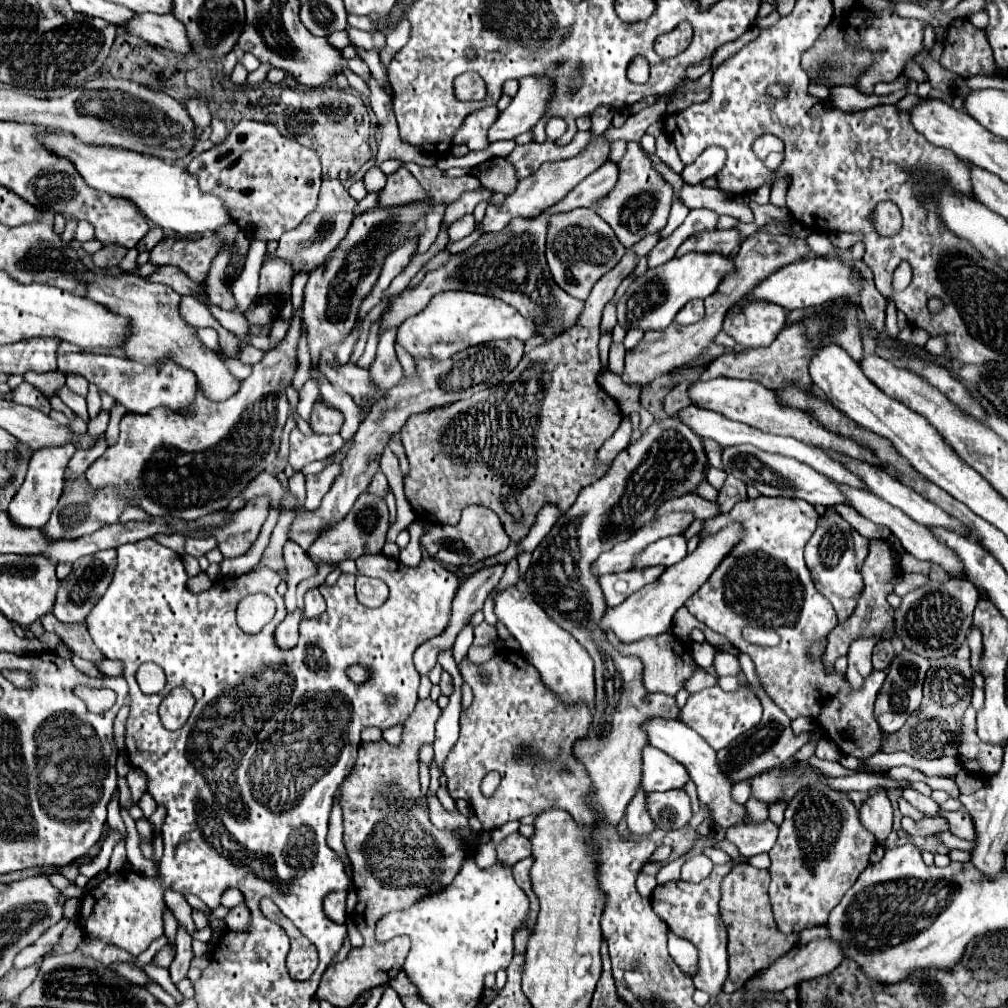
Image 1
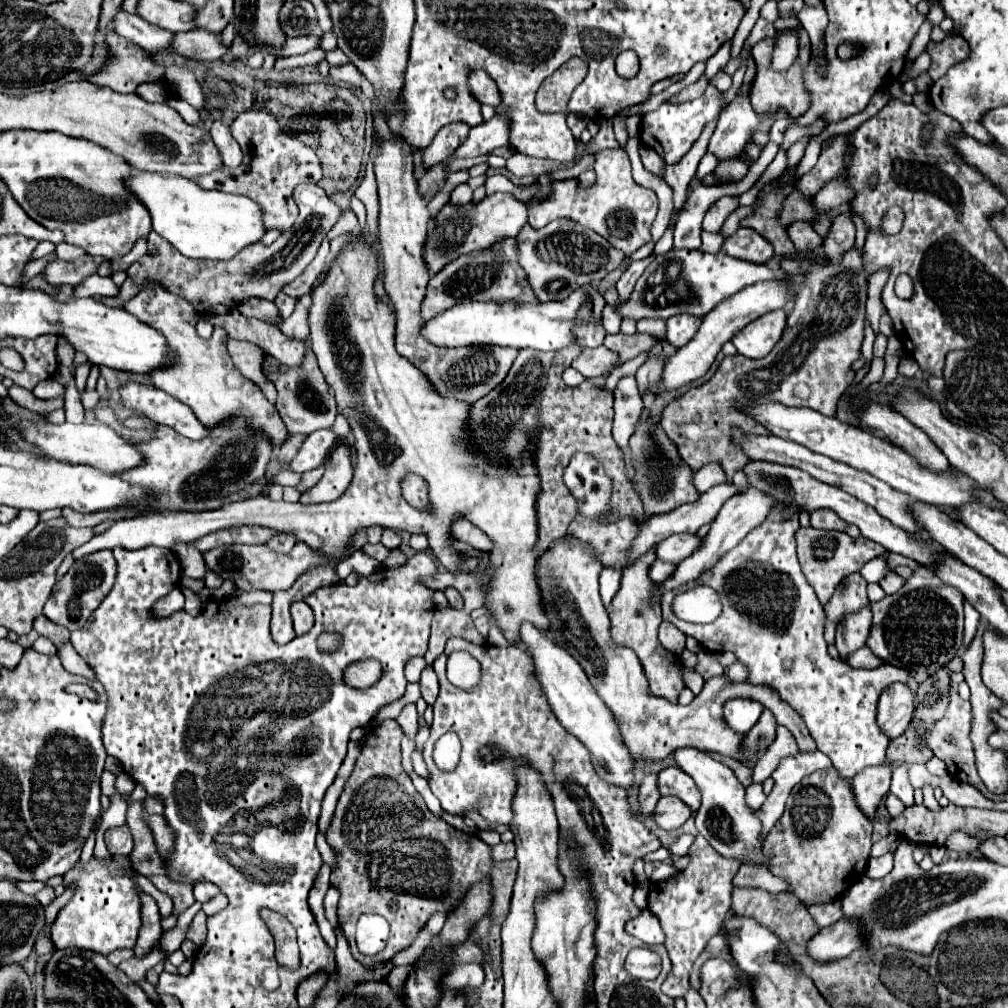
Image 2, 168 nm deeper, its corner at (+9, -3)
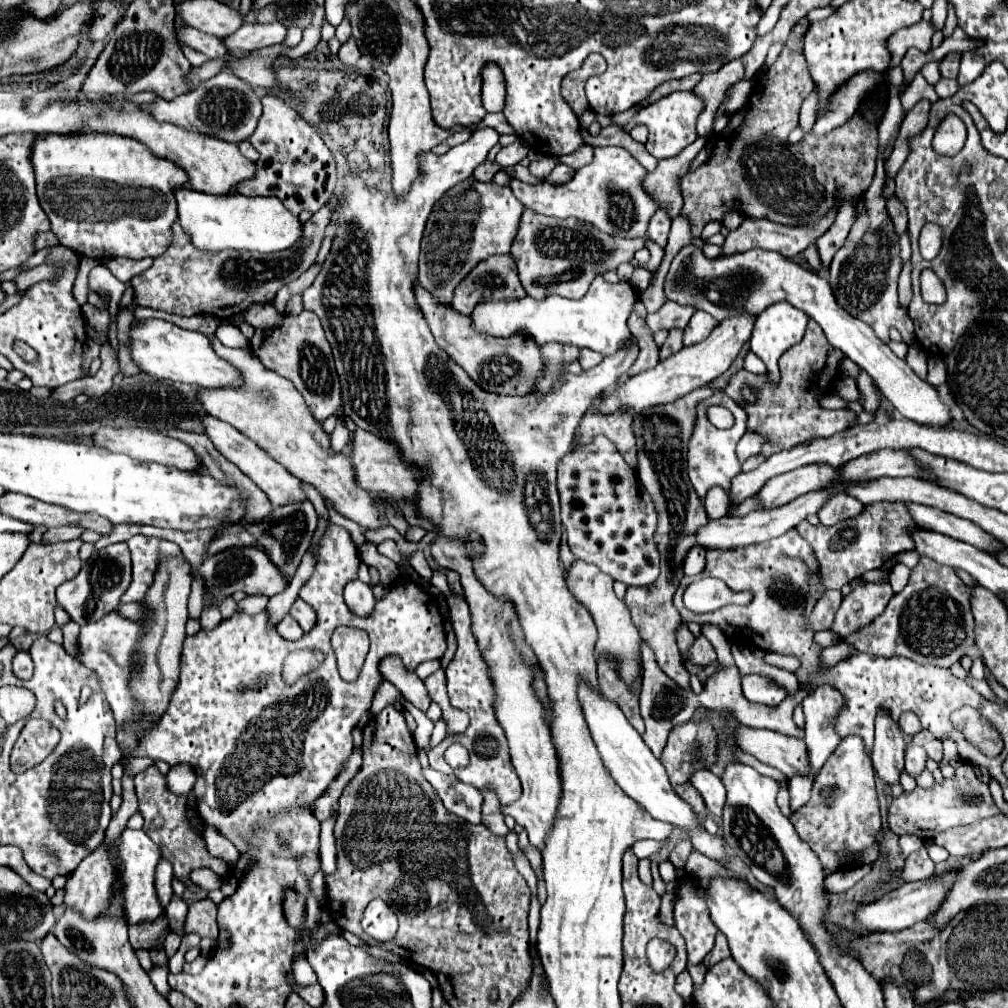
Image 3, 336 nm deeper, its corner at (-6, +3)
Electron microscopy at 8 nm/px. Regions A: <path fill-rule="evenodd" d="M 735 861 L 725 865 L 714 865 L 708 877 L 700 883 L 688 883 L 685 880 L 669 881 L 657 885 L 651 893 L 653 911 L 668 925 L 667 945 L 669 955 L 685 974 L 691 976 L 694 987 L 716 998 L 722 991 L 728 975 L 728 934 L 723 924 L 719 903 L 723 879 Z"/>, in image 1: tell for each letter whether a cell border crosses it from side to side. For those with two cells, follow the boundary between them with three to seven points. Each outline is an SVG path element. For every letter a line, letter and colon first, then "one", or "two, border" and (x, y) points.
A: two, border (668, 930), (688, 940), (696, 948), (697, 966), (694, 975), (691, 977)

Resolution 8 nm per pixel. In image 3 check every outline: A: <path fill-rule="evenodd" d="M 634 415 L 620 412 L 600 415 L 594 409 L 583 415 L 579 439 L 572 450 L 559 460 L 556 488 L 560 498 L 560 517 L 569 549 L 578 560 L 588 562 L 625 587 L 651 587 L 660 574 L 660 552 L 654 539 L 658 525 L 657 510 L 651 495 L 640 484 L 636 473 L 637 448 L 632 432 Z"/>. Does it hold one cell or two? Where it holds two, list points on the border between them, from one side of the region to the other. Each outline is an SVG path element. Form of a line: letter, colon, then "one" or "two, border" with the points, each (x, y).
A: two, border (575, 445), (591, 440), (597, 434), (603, 434), (635, 469)

